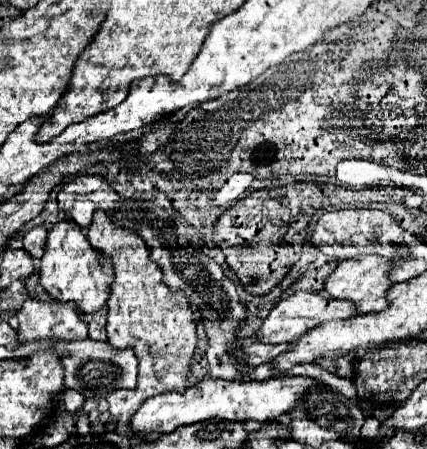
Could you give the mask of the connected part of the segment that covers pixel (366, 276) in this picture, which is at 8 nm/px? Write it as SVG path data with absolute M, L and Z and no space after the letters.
M362 255L356 259L348 259L348 261L338 263L338 267L326 279L324 289L336 299L354 301L358 313L382 311L386 307L386 291L392 287L392 281L388 277L390 267L392 267L392 261L378 255Z

